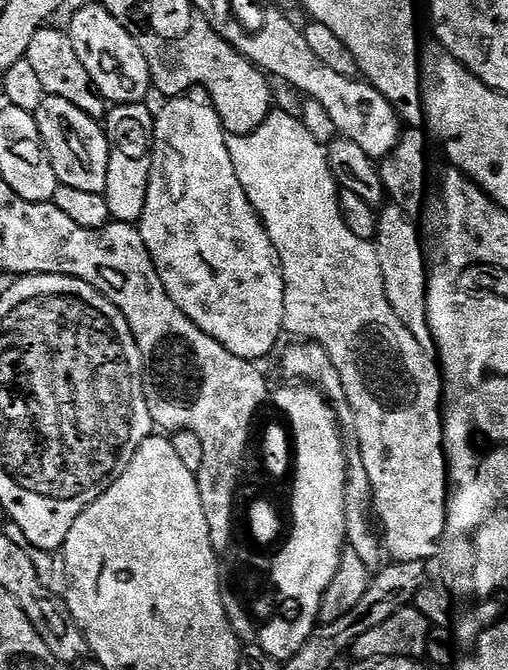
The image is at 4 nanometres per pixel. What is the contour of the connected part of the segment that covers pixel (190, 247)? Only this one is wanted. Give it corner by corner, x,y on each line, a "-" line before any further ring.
181,94
169,99
157,116
155,113
150,128
148,188
138,221
140,243
164,295
192,325
217,340
230,354
260,362
263,356
273,355
282,336
282,288
277,258
260,219
232,172
219,116
203,99
188,98

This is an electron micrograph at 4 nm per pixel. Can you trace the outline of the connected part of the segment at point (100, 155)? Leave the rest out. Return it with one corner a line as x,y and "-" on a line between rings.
45,95
34,111
40,143
44,146
57,184
74,186
74,190
100,192
104,187
104,165
108,153
104,143
104,130
97,117
87,116
78,106
66,102
66,98

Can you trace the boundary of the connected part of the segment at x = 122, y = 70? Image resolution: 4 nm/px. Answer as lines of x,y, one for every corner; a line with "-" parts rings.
96,2
78,9
66,25
66,31
74,46
74,54
78,54
78,62
82,62
101,100
115,106
145,99
143,96
150,92
146,58
132,35
105,10
103,3

